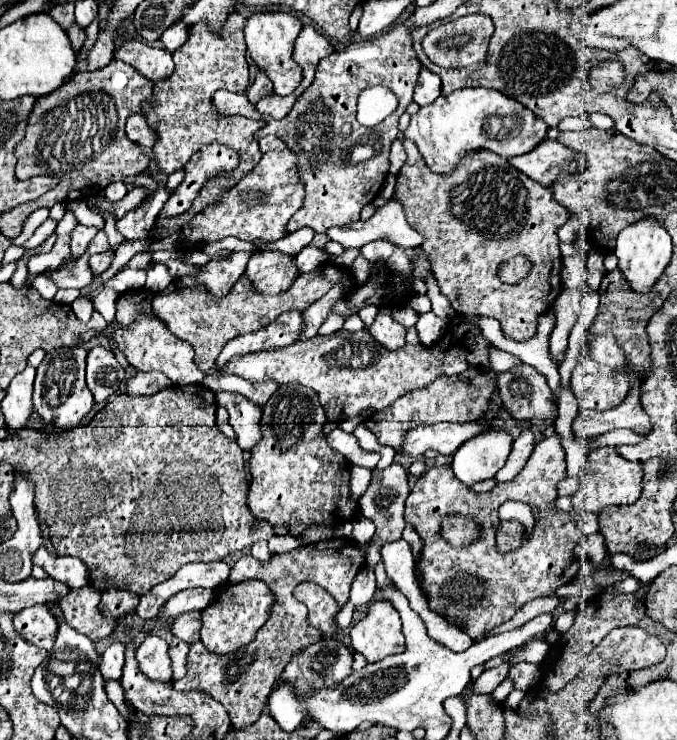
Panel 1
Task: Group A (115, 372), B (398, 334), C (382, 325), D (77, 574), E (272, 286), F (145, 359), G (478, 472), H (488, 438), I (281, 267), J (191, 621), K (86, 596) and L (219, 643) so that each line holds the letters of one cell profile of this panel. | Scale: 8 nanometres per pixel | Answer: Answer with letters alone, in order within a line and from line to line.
A
B C
D
E I
F
G H
J
K
L

